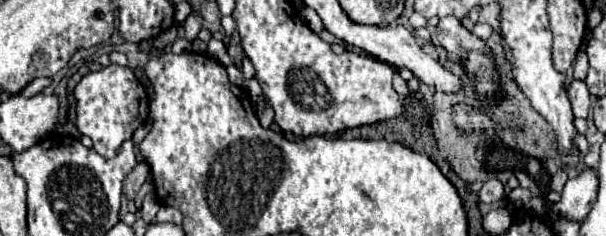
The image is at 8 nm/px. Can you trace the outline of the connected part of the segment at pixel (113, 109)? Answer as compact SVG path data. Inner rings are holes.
M110 64L100 72L86 74L74 90L76 96L76 126L84 136L90 136L94 150L112 158L120 144L132 138L134 130L148 116L148 96L130 68Z

